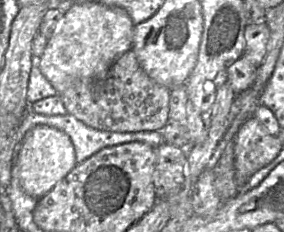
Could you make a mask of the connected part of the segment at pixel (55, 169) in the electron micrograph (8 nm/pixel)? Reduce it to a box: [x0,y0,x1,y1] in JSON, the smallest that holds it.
[17,125,76,200]

